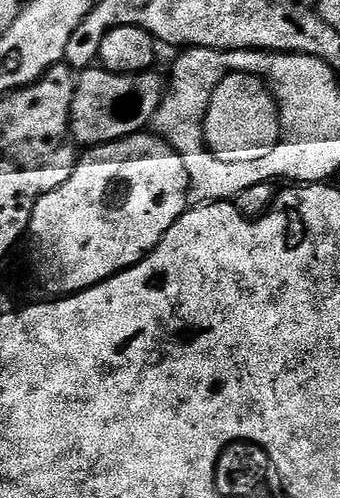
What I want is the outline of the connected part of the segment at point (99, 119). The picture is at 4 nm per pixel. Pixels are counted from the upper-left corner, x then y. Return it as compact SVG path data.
M103 68L79 71L72 105L72 137L84 148L131 138L155 119L165 93L165 79L160 79L156 72L111 74Z

